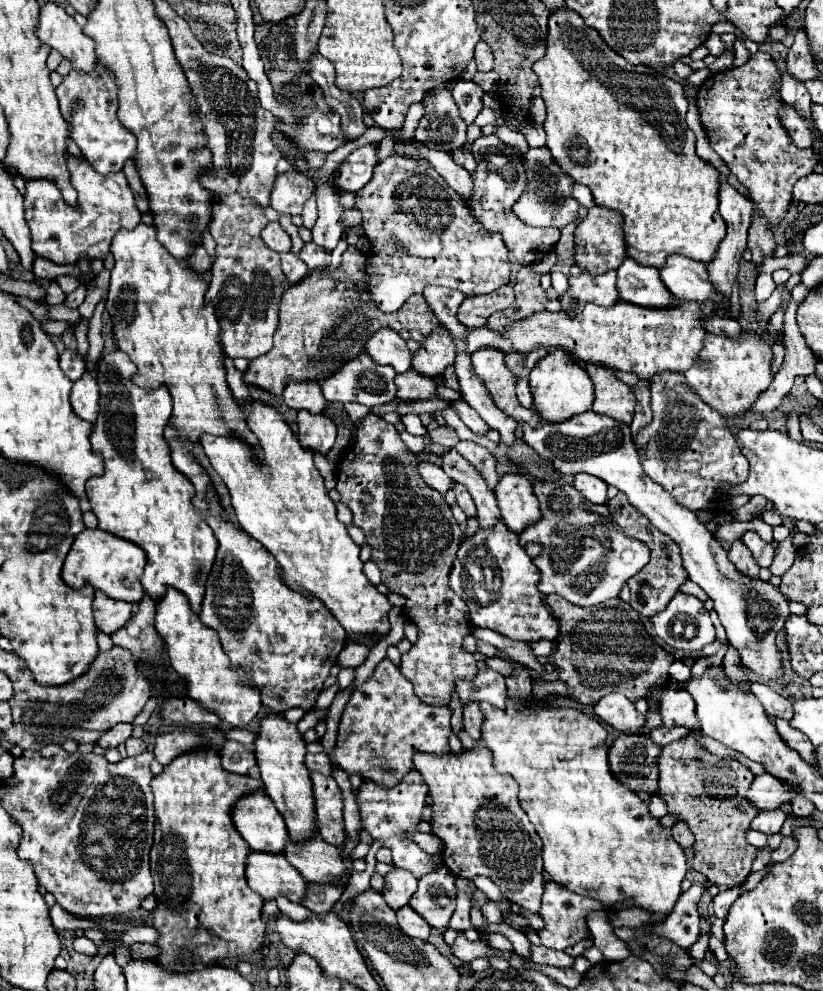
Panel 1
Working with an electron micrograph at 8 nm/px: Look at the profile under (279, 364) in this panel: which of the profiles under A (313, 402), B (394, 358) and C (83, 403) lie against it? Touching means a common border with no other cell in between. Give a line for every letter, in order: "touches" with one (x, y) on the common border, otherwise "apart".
A: touches (298, 381)
B: touches (377, 331)
C: apart

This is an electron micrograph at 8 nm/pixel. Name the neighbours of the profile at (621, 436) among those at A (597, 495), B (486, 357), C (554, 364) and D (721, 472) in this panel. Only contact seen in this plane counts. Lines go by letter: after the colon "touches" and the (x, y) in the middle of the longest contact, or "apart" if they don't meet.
A: touches (592, 475)
B: touches (530, 424)
C: touches (568, 416)
D: touches (659, 483)

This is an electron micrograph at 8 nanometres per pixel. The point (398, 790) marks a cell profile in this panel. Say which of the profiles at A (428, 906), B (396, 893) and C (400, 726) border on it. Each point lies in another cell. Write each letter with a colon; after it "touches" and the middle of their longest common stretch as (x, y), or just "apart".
A: touches (430, 872)
B: touches (407, 870)
C: touches (385, 785)

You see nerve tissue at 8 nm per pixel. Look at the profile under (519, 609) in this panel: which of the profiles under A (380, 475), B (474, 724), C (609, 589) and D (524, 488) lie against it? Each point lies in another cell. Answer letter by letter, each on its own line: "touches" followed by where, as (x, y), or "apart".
A: touches (452, 588)
B: apart
C: touches (539, 577)
D: touches (509, 526)

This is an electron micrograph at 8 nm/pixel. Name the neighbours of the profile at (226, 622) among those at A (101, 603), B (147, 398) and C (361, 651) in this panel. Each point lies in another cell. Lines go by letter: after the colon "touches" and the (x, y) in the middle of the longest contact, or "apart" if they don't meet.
A: apart
B: touches (216, 553)
C: touches (339, 653)

